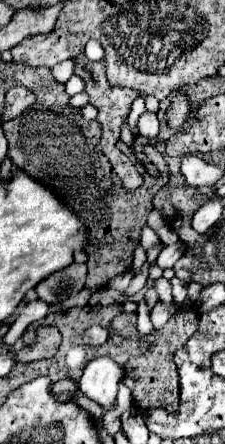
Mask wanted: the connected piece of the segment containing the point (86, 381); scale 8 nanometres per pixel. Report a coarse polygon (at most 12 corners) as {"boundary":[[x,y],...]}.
{"boundary":[[107,356],[85,366],[79,390],[103,412],[115,408],[119,368]]}

